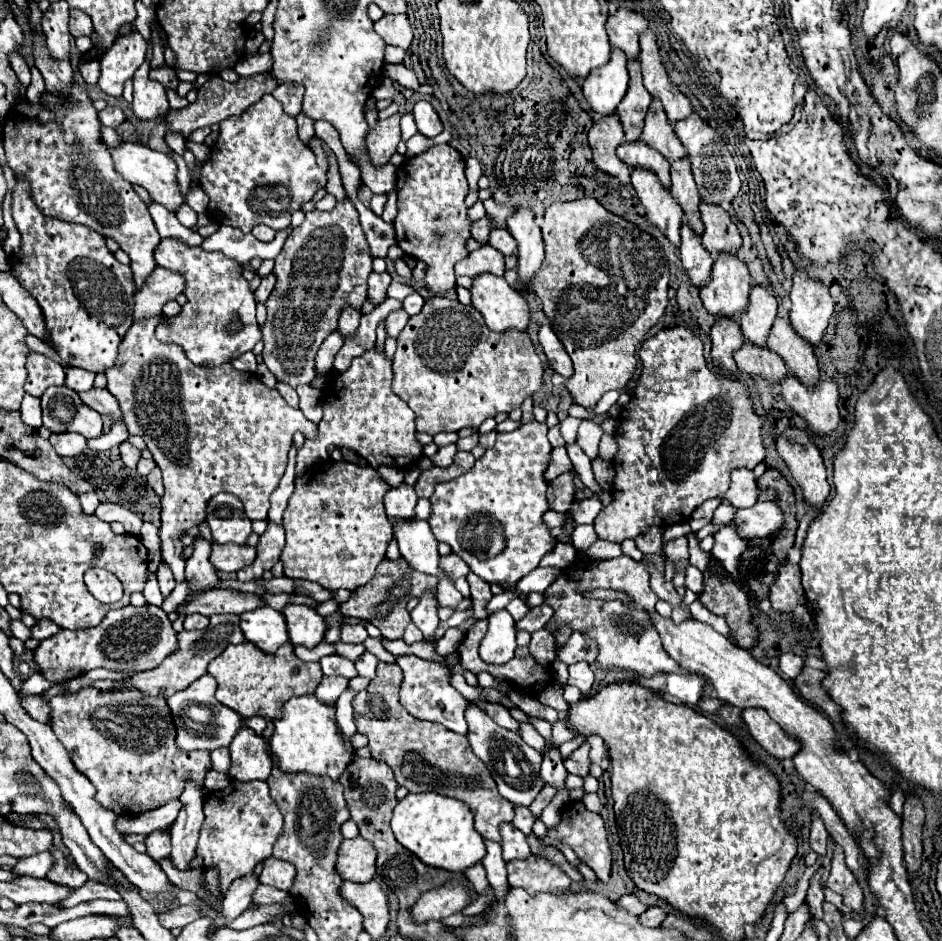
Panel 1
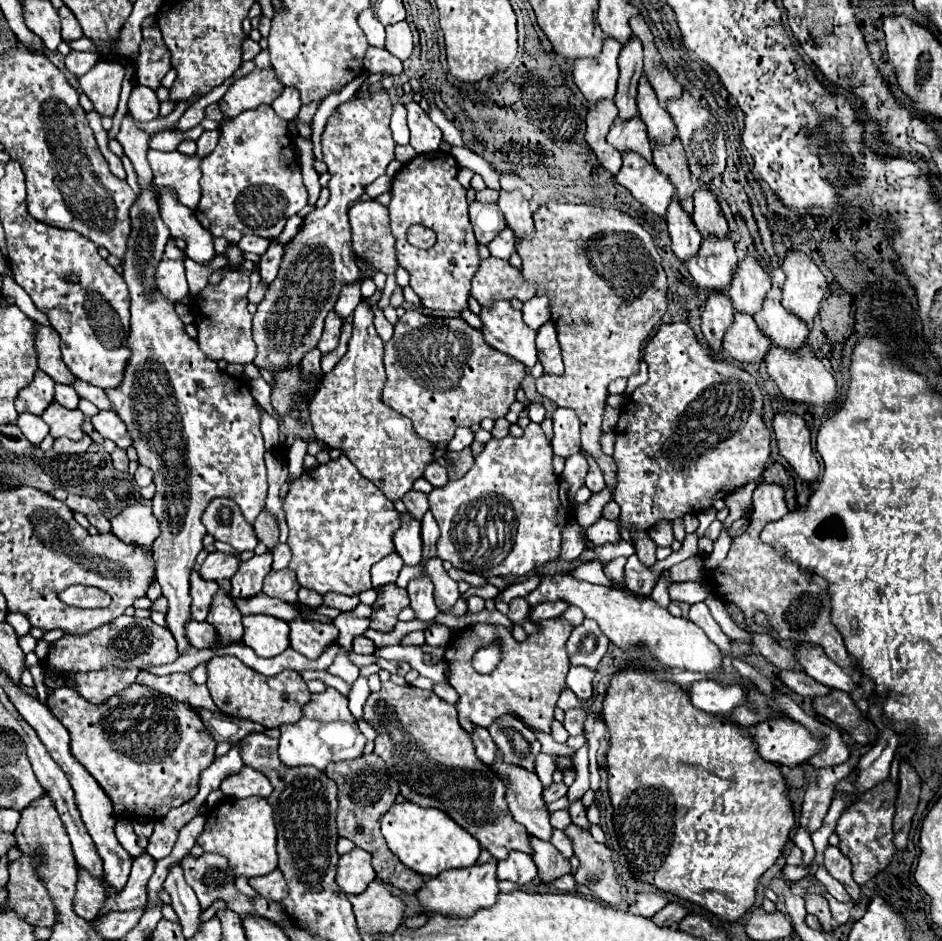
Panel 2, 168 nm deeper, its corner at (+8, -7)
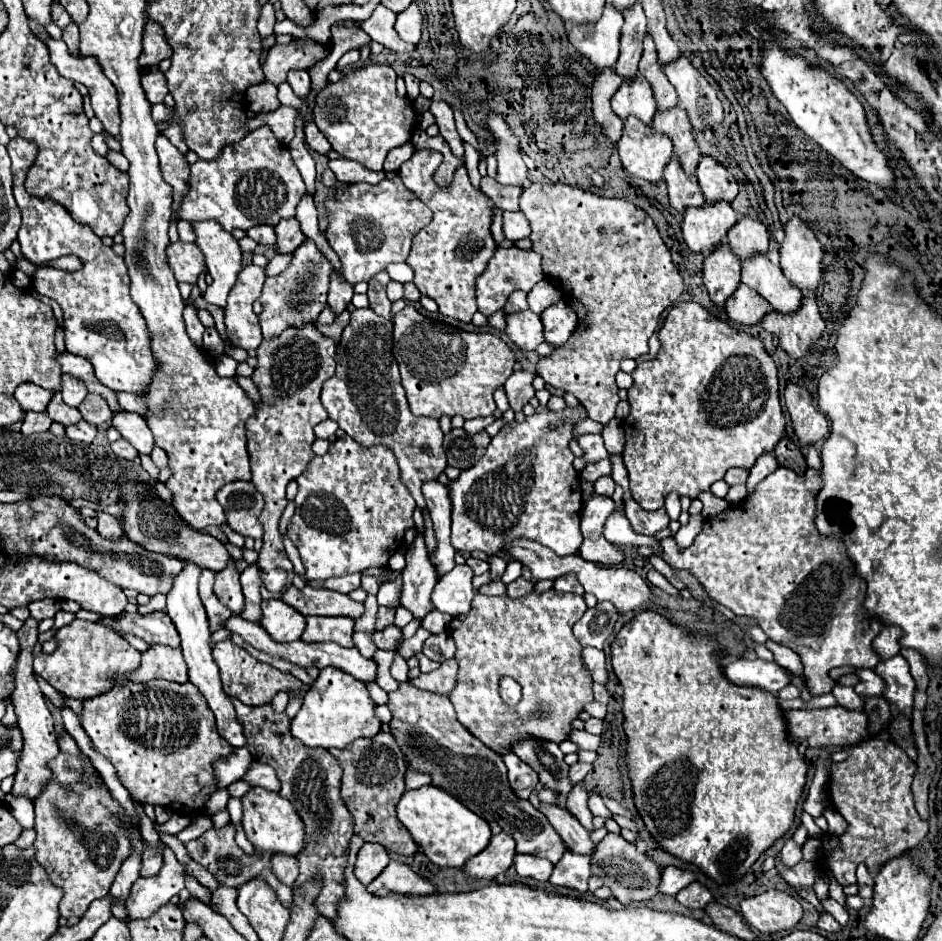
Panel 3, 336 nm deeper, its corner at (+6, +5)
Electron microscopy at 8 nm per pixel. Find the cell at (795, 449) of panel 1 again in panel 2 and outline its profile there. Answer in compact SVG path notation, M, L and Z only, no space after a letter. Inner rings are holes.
M778 413L774 417L774 433L782 457L804 481L816 481L820 465L812 449L812 435L806 421L796 413Z

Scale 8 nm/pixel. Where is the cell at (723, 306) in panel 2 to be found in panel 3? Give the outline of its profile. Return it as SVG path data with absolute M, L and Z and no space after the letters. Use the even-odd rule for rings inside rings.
M722 247L722 251L712 251L704 259L704 285L708 295L716 307L724 307L726 299L734 295L740 285L740 263L730 251L730 247Z

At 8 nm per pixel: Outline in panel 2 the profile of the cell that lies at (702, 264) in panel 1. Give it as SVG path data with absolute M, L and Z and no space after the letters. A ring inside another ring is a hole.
M676 197L672 199L672 203L666 211L666 223L668 223L674 253L678 255L680 261L688 261L700 249L702 235L700 235L700 231L696 231L692 217L680 209L680 203Z

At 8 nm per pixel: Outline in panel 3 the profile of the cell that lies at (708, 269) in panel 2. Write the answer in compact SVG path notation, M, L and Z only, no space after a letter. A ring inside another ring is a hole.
M704 203L702 207L690 207L682 221L684 241L692 253L710 253L726 241L730 227L738 221L738 215L728 203Z

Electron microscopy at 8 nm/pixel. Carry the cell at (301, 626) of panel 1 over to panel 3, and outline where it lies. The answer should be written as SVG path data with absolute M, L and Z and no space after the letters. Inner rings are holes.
M306 617L306 629L302 641L306 643L338 643L342 647L352 647L352 627L350 617Z

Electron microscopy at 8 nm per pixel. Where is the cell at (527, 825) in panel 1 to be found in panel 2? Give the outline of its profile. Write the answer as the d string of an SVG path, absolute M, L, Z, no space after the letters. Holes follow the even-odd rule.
M532 837L532 847L534 847L534 863L538 867L538 877L544 885L550 885L558 877L570 873L570 861L564 859L562 853L552 843Z

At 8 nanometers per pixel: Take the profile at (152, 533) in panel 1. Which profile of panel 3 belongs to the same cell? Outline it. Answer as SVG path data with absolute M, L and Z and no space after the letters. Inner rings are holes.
M162 593L154 595L146 607L138 607L138 611L140 611L140 613L150 613L150 611L164 611L164 609L166 609L166 597L164 597Z

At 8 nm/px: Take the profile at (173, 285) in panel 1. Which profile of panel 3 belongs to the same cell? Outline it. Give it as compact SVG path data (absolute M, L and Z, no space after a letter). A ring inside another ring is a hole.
M182 241L170 243L166 249L166 255L176 281L190 283L190 285L198 281L198 275L204 269L204 259L196 243L182 243Z

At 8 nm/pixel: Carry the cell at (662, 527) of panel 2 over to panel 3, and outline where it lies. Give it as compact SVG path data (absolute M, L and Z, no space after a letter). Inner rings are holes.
M674 493L666 495L664 509L666 509L666 513L672 521L678 521L678 517L680 517L680 499L678 499L678 495L674 495Z

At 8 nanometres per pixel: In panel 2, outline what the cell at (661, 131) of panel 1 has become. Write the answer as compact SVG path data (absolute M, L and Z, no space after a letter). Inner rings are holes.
M644 75L638 85L636 105L638 105L638 113L642 121L648 127L652 145L654 143L672 143L672 139L676 137L676 125L672 123L672 117L668 115L666 107L656 99L656 93L652 91L652 85L648 83L648 79L644 79Z

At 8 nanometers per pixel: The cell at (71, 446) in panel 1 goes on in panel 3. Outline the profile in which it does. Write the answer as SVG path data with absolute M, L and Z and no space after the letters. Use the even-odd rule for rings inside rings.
M80 421L80 423L76 423L76 425L66 427L66 435L68 435L70 439L90 443L90 441L94 441L94 437L96 437L96 427L90 425L90 423L86 423L86 421Z

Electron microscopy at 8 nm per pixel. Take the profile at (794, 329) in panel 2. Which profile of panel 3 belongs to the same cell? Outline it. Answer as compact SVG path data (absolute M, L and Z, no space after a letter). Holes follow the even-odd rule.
M766 255L742 263L742 283L754 289L782 315L790 315L802 307L802 291L796 291L796 287L782 275L782 269L772 265Z

